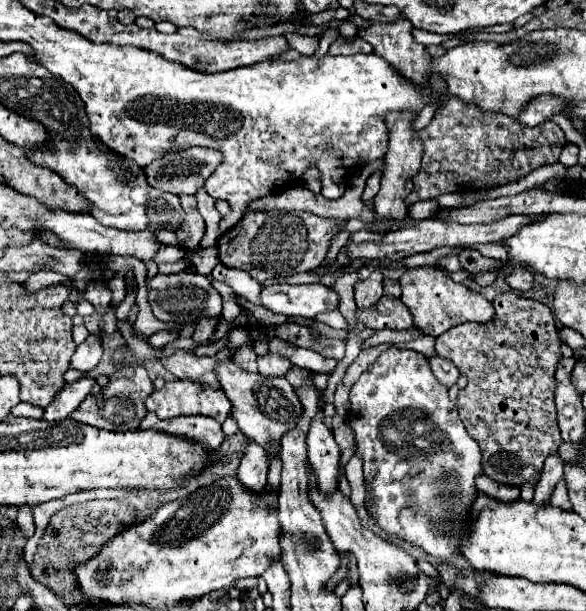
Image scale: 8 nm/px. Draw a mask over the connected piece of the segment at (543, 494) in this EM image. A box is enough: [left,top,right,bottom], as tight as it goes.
[533,456,563,506]

